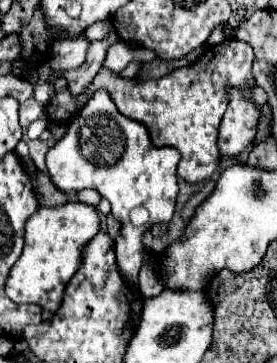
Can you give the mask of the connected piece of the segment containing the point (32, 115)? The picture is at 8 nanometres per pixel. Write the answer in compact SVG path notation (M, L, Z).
M29 98L27 102L21 104L19 116L21 116L21 126L27 128L33 120L37 120L37 118L47 118L45 104L39 104L39 102L35 102L35 98Z

